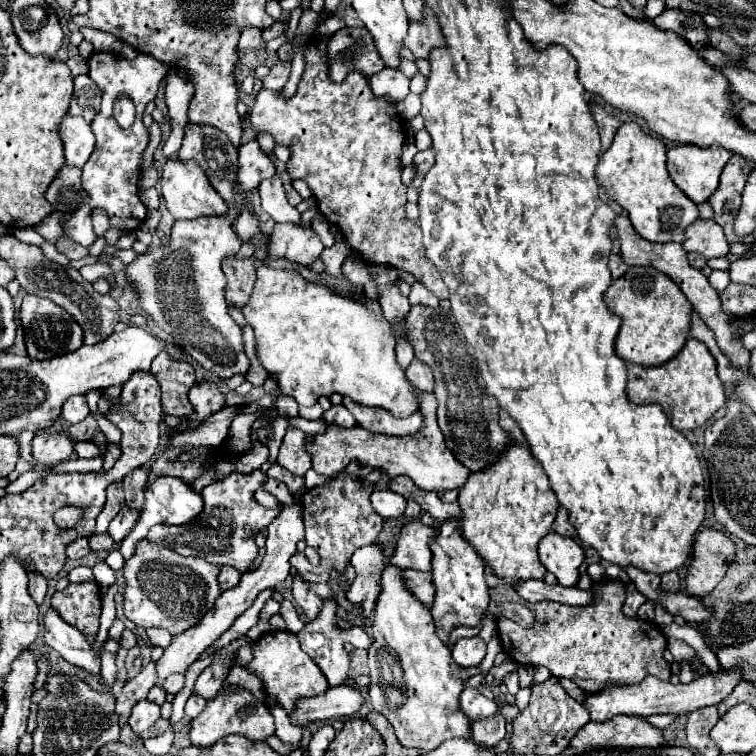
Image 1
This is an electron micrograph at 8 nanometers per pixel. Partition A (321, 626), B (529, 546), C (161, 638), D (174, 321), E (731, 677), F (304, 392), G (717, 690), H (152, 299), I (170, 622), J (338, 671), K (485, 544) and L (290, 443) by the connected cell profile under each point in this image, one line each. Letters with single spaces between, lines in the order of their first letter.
A J
B K
C
D H
E G
F
I
L

